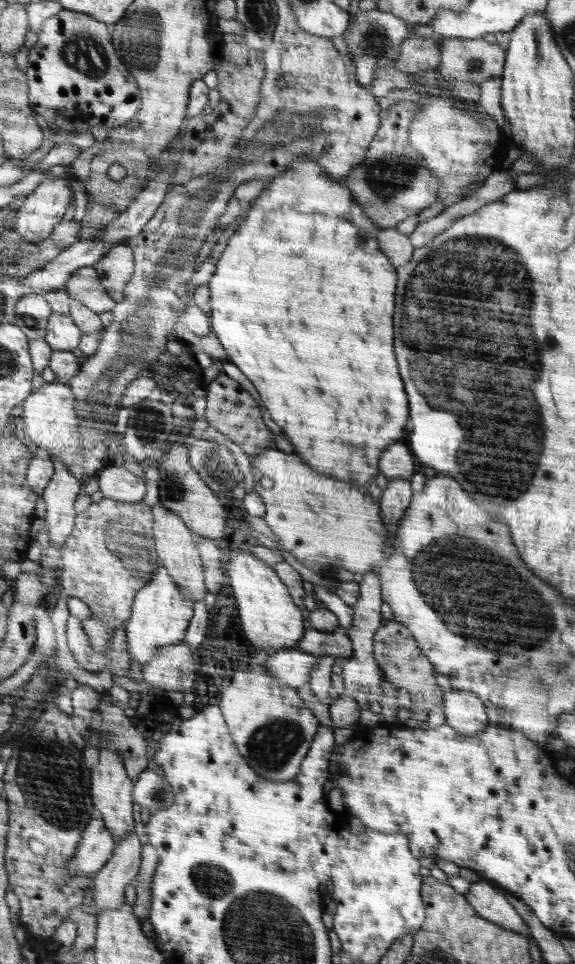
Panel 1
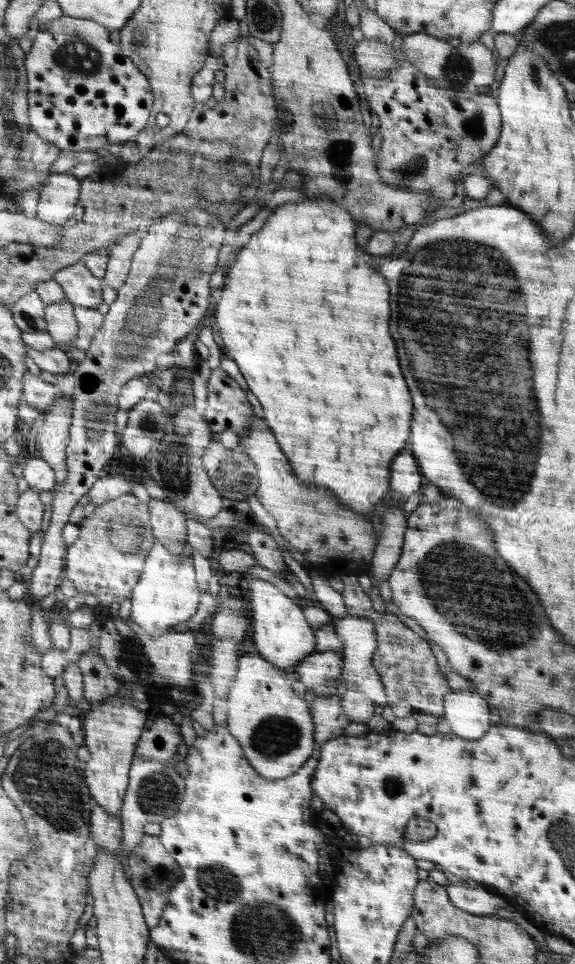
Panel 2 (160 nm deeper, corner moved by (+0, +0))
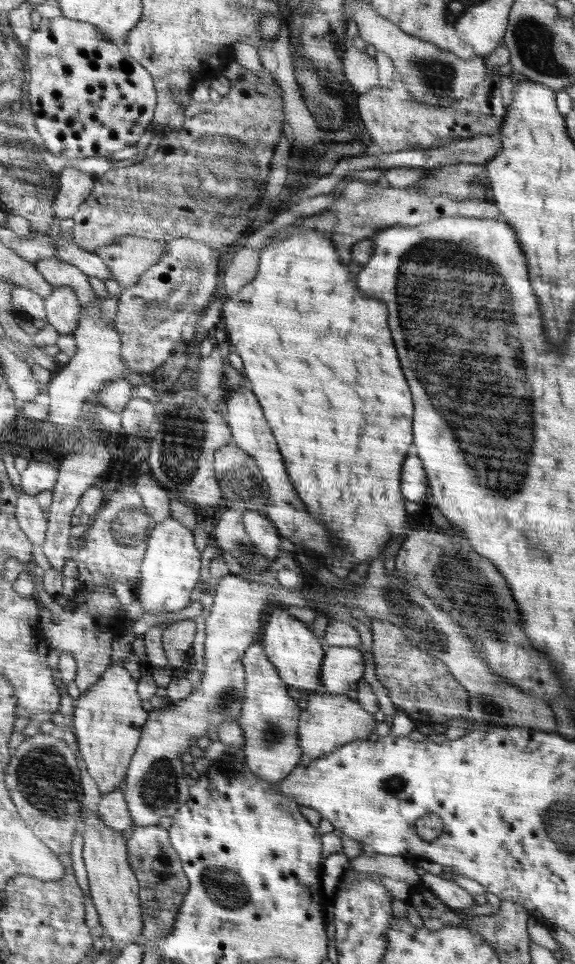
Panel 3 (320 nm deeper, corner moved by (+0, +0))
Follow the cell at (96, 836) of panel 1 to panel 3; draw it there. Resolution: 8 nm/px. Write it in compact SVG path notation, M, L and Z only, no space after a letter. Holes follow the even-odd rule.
M122 786L112 793L101 795L96 814L115 832L124 833L133 826L131 811L127 807Z

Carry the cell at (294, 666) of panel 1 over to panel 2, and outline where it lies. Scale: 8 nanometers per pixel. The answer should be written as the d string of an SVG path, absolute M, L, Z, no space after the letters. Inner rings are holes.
M343 651L317 652L307 656L290 676L300 680L308 689L313 686L328 686L337 689L337 679L341 679Z

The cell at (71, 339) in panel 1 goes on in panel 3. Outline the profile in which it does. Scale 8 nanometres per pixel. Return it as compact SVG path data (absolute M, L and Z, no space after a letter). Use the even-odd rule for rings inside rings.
M54 287L46 299L48 322L59 334L72 334L79 325L83 306L72 288Z

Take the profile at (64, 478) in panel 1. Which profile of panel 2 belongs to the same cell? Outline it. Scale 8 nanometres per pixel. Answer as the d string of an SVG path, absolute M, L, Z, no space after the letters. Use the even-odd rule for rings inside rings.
M74 390L54 401L50 413L42 416L37 423L41 457L54 469L55 488L67 477L65 460L71 438L73 396Z

